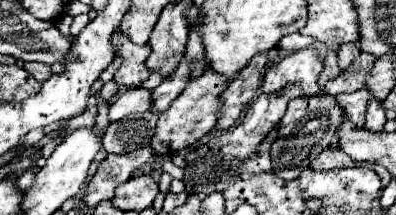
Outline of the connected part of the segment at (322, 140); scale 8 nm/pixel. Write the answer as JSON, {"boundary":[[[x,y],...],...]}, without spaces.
{"boundary":[[[333,95],[291,99],[287,113],[279,123],[279,137],[271,145],[273,171],[285,179],[297,177],[305,167],[309,167],[311,159],[315,159],[327,145],[331,145],[333,135],[341,123],[343,123],[343,109],[339,107]]]}

